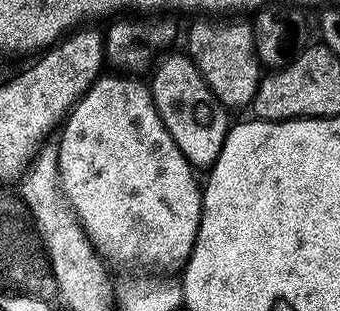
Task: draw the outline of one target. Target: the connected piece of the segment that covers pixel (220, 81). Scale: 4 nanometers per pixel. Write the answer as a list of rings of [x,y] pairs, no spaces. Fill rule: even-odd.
[[[246,20],[195,21],[188,29],[186,26],[185,41],[186,37],[185,53],[212,89],[213,95],[228,110],[246,110],[254,99],[261,80],[261,66],[250,24]]]

